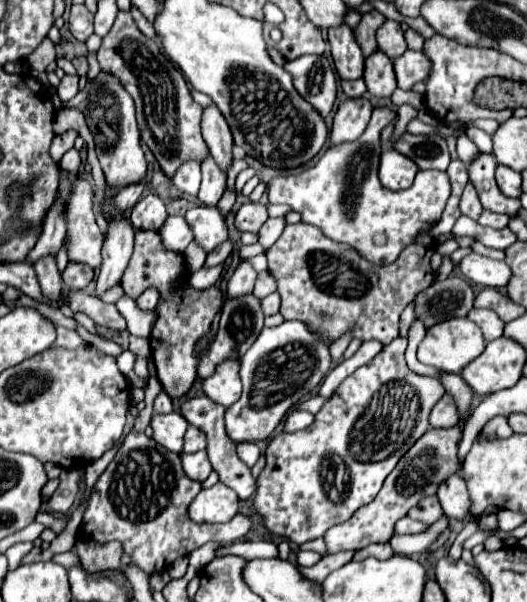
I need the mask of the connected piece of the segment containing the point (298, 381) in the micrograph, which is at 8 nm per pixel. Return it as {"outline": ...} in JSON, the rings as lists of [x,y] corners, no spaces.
{"outline":[[[283,321],[277,327],[265,327],[253,347],[241,359],[241,381],[243,381],[243,395],[237,403],[233,403],[225,413],[225,427],[233,441],[263,441],[267,439],[275,427],[283,421],[287,411],[309,395],[327,375],[331,369],[331,353],[329,345],[319,341],[317,335],[303,323],[303,321]]]}

